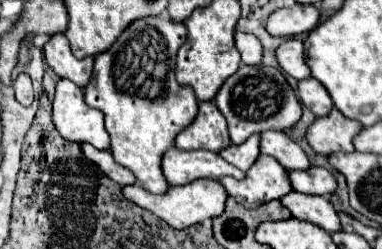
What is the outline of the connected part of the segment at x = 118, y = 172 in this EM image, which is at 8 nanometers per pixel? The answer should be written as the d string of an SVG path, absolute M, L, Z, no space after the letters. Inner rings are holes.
M83 143L81 149L83 149L85 157L87 157L89 161L93 161L95 165L99 165L99 169L101 169L111 181L115 181L115 183L119 183L119 185L123 185L123 187L125 187L125 185L133 185L133 183L137 181L135 175L133 175L129 169L125 169L123 165L119 165L109 151L99 151L99 149L95 149L95 147L87 145L87 143Z

